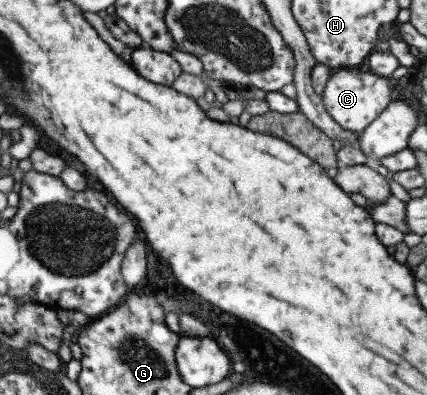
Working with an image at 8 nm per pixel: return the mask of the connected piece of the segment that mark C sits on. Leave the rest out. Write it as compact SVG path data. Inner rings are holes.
M342 68L328 79L321 97L326 112L337 125L340 125L340 128L362 133L389 106L392 87L390 87L389 77L378 76L370 71L362 73Z

